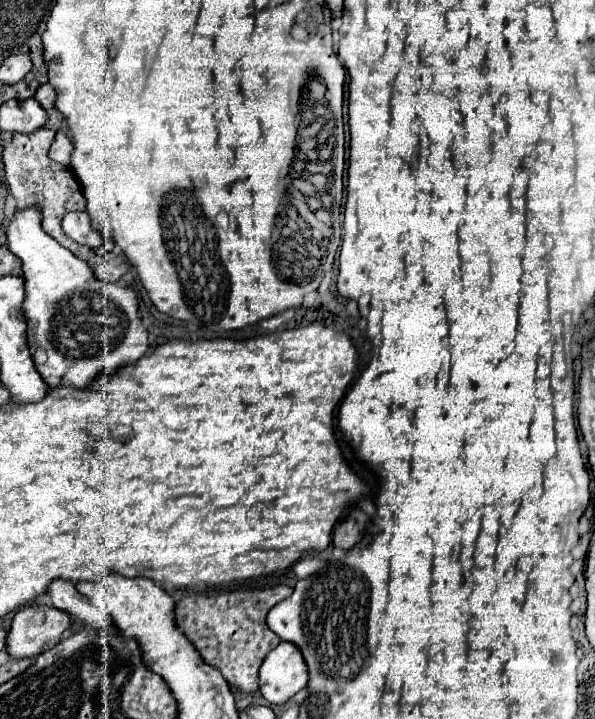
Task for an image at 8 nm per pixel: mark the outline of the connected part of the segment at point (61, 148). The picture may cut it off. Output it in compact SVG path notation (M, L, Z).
M57 133L51 149L49 149L49 157L63 163L63 165L69 165L69 159L71 159L71 151L73 151L73 143L71 139L65 135L65 133Z

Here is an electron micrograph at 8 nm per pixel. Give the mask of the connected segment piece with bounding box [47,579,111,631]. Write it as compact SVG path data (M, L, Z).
M57 579L55 583L51 583L51 587L47 587L47 595L51 599L51 605L67 611L75 621L93 625L99 631L105 631L111 625L107 615L103 615L85 595L77 593L77 589L71 581Z

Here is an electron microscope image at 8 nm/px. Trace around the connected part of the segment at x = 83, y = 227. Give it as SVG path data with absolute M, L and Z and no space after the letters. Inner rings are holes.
M69 211L63 221L63 231L77 243L87 247L101 247L105 241L105 235L93 225L93 219L87 211Z

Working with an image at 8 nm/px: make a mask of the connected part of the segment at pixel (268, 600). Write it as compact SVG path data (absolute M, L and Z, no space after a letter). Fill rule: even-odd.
M275 585L266 588L239 589L224 592L217 597L193 595L175 603L175 623L179 631L191 639L203 661L217 667L227 683L243 693L255 693L259 689L259 667L273 647L281 643L267 627L267 613L279 601L291 595L291 587Z

